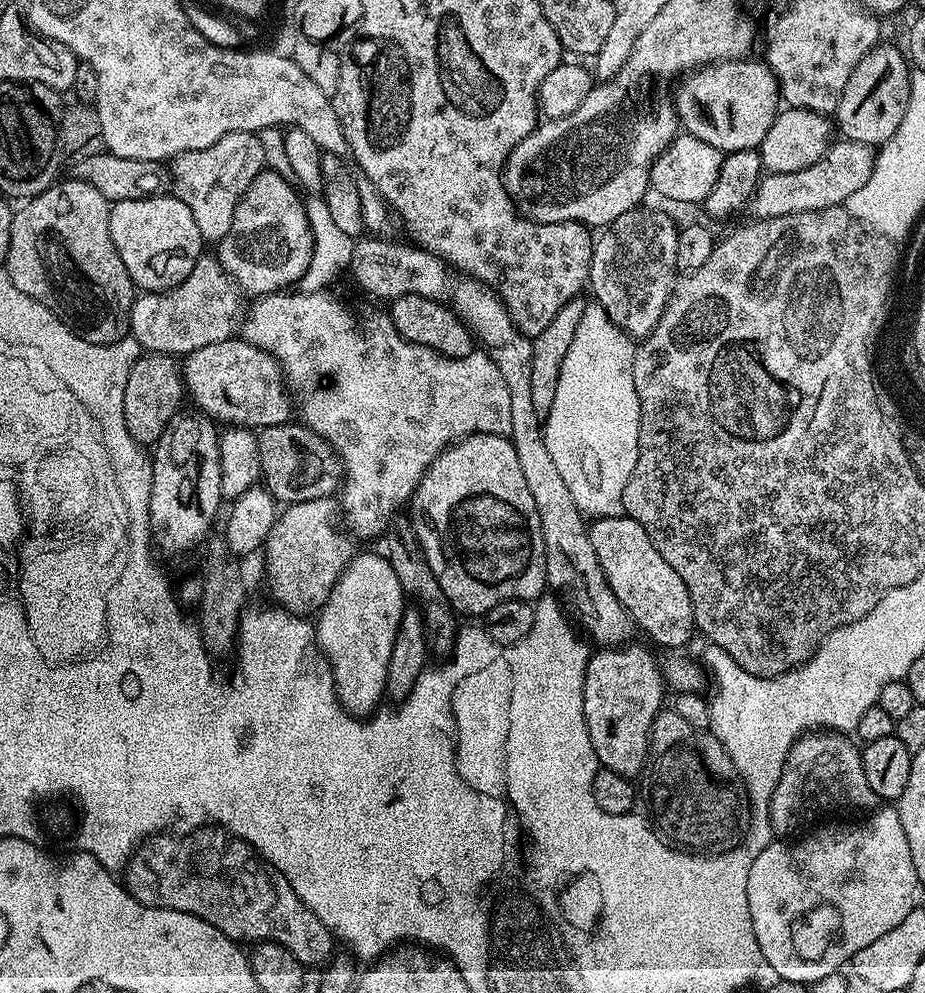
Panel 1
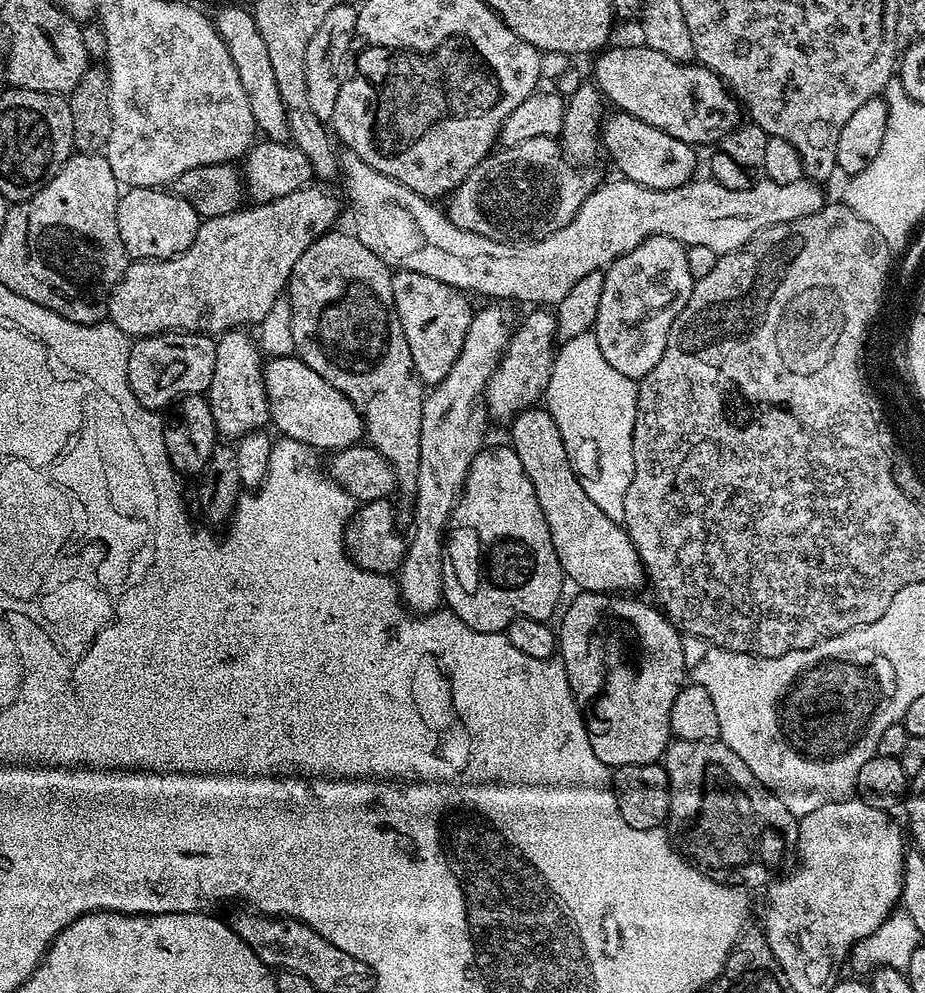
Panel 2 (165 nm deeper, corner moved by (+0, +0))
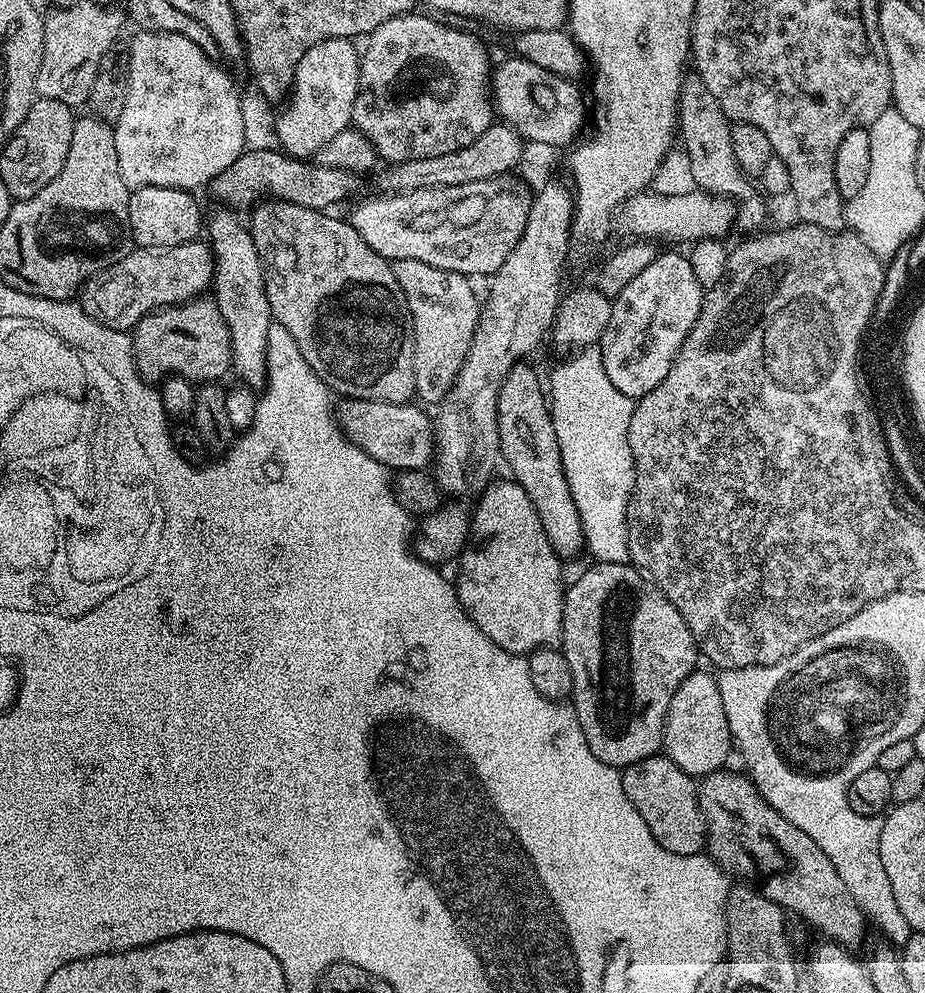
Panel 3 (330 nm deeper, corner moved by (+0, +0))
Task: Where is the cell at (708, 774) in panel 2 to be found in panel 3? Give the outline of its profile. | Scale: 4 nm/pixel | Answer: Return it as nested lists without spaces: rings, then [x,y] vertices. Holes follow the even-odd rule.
[[[728,771],[712,772],[698,784],[700,809],[708,831],[707,855],[725,873],[759,882],[760,893],[770,902],[789,913],[805,916],[824,935],[821,937],[831,943],[849,950],[862,947],[866,917],[854,898],[850,898],[846,882],[838,878],[834,862],[810,834],[802,834],[802,830],[771,808],[747,775]],[[763,876],[772,880],[756,881]]]

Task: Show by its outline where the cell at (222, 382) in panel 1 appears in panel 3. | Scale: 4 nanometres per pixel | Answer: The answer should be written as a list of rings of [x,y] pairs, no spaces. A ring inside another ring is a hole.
[[[344,398],[339,401],[335,414],[346,439],[357,444],[366,454],[370,454],[374,462],[389,470],[409,472],[427,469],[434,460],[436,450],[434,420],[423,410],[425,411],[416,402],[395,404],[389,400]]]

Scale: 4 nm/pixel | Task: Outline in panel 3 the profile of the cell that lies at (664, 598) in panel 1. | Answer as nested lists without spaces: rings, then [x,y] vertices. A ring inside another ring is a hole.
[[[521,362],[514,365],[510,374],[506,374],[506,382],[502,382],[502,390],[498,390],[498,438],[500,439],[500,455],[503,463],[508,463],[511,479],[530,494],[530,502],[534,502],[534,510],[538,510],[538,518],[542,518],[542,530],[546,530],[546,538],[550,538],[550,546],[557,556],[567,558],[584,548],[584,532],[580,529],[578,506],[574,506],[574,498],[566,480],[558,434],[554,430],[552,410],[546,388],[540,385],[540,376],[528,365]]]

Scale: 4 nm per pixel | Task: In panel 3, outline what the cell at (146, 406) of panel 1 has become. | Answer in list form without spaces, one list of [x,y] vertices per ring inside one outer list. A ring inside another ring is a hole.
[[[197,298],[187,300],[184,304],[171,304],[169,308],[159,308],[156,312],[148,312],[146,318],[142,318],[136,323],[135,328],[131,329],[132,337],[132,353],[136,359],[136,369],[141,378],[145,382],[160,382],[169,376],[181,376],[187,380],[195,382],[197,385],[207,384],[209,382],[220,382],[225,378],[224,375],[229,375],[232,366],[232,343],[230,342],[230,330],[226,326],[226,318],[222,318],[222,310],[216,305],[215,299],[212,298]]]

